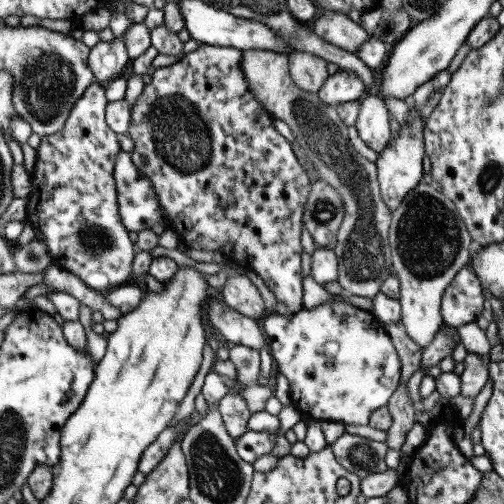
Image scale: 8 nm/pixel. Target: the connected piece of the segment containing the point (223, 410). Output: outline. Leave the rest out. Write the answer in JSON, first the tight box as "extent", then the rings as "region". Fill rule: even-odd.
{"extent":[216,393,250,440],"region":[[[238,393],[224,395],[219,400],[216,409],[221,414],[227,435],[233,440],[241,437],[246,431],[250,410]]]}

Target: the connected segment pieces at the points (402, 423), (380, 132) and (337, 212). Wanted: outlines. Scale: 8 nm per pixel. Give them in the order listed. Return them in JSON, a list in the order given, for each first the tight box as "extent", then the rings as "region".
[{"extent":[384,383,416,450],"region":[[[398,383],[386,404],[390,414],[390,426],[384,442],[386,449],[401,450],[407,431],[416,423],[415,410],[405,389],[405,384]]]},{"extent":[355,95,391,153],"region":[[[364,95],[360,99],[355,130],[359,138],[376,153],[381,152],[391,138],[387,115],[388,110],[379,97]]]},{"extent":[302,179,343,248],"region":[[[323,179],[310,184],[302,212],[302,226],[311,236],[315,248],[334,248],[343,217],[341,195]]]}]

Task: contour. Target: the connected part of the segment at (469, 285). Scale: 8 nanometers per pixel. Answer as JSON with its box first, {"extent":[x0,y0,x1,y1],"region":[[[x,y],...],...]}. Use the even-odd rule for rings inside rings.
{"extent":[440,264,484,327],"region":[[[467,264],[446,284],[440,298],[440,315],[443,324],[458,327],[475,322],[483,308],[484,291],[472,267]]]}

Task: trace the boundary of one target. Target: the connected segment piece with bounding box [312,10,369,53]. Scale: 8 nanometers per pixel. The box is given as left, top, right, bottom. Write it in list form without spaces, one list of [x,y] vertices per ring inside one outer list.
[[[323,10],[313,22],[312,33],[341,50],[354,53],[369,37],[362,28],[353,23],[345,14]]]

